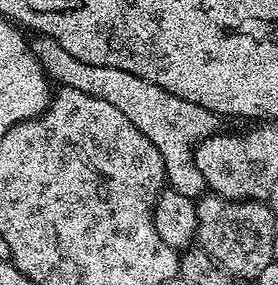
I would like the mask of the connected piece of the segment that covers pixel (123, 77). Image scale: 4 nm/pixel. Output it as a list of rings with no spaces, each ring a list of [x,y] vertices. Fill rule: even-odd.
[[[35,35],[29,41],[37,63],[43,68],[52,82],[60,86],[68,85],[74,89],[83,89],[97,99],[105,99],[105,103],[113,103],[141,135],[145,135],[161,151],[161,159],[167,172],[166,184],[172,189],[181,191],[181,195],[189,195],[196,199],[203,196],[205,186],[201,171],[197,171],[193,152],[199,142],[204,141],[216,132],[216,114],[197,103],[189,103],[161,87],[157,83],[149,83],[149,79],[141,79],[141,75],[133,75],[129,71],[121,71],[117,67],[97,67],[89,63],[81,63],[81,59],[73,59],[57,39]]]

